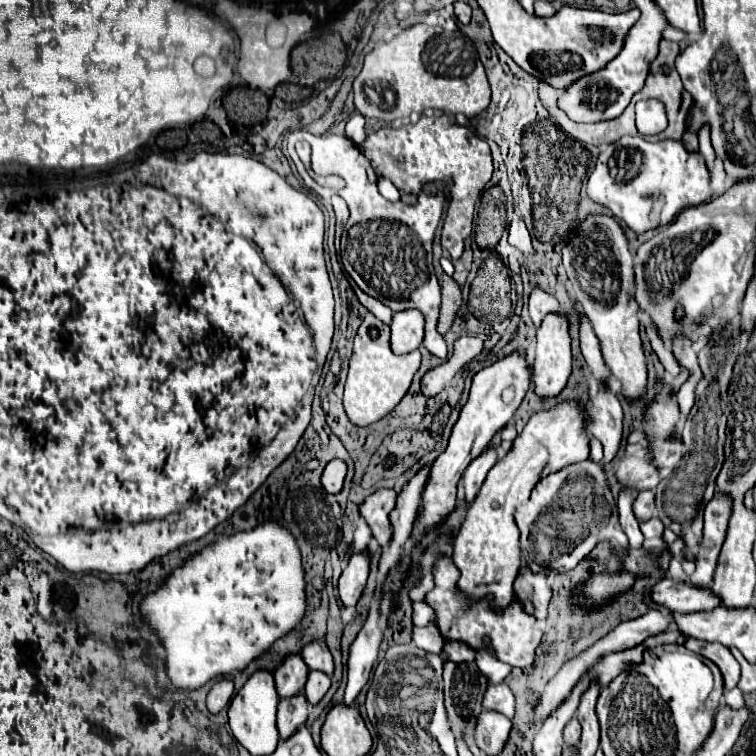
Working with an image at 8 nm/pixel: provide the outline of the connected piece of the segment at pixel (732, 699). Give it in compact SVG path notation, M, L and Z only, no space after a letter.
M740 688L726 692L726 704L732 708L742 708L744 706L744 692Z

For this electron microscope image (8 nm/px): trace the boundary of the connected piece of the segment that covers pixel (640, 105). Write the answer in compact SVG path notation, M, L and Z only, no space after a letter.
M656 99L637 102L635 105L635 120L638 132L646 134L646 136L660 134L668 126L665 107L661 101Z

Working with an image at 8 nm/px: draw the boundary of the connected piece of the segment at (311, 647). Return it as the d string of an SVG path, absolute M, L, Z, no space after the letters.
M314 640L314 642L306 644L302 650L302 660L306 662L308 670L320 670L332 678L334 662L332 662L332 654L324 640Z

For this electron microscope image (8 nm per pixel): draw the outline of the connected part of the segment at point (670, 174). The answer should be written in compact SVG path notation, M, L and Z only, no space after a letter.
M624 136L606 146L586 184L588 198L612 212L612 216L636 234L670 224L688 206L698 206L710 200L710 172L700 160L700 154L686 152L682 142L660 140L646 142L644 138Z

